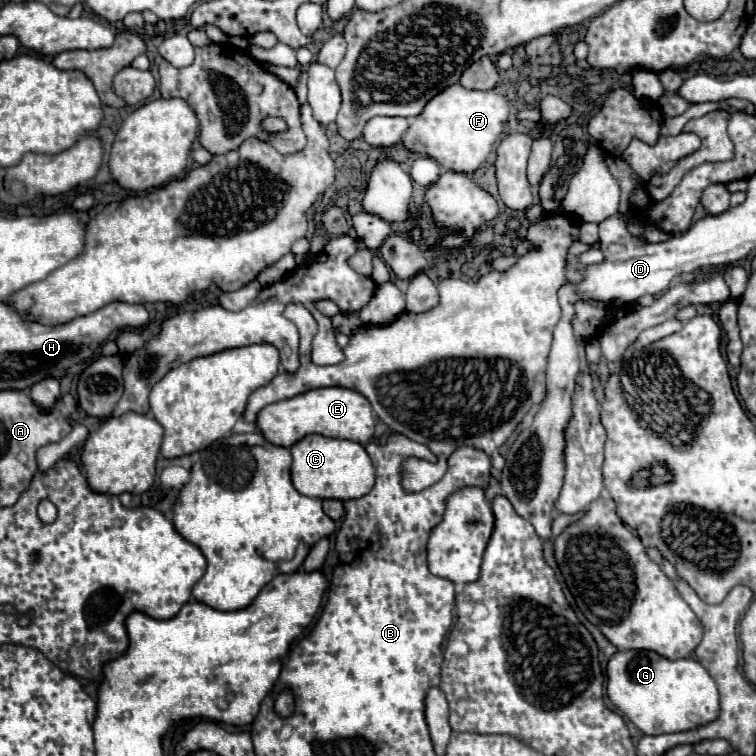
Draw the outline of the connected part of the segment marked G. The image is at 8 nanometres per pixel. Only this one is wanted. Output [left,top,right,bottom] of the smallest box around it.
[606,650,718,734]

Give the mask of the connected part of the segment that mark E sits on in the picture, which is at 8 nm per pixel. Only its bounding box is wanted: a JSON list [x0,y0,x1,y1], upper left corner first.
[256,388,374,446]

